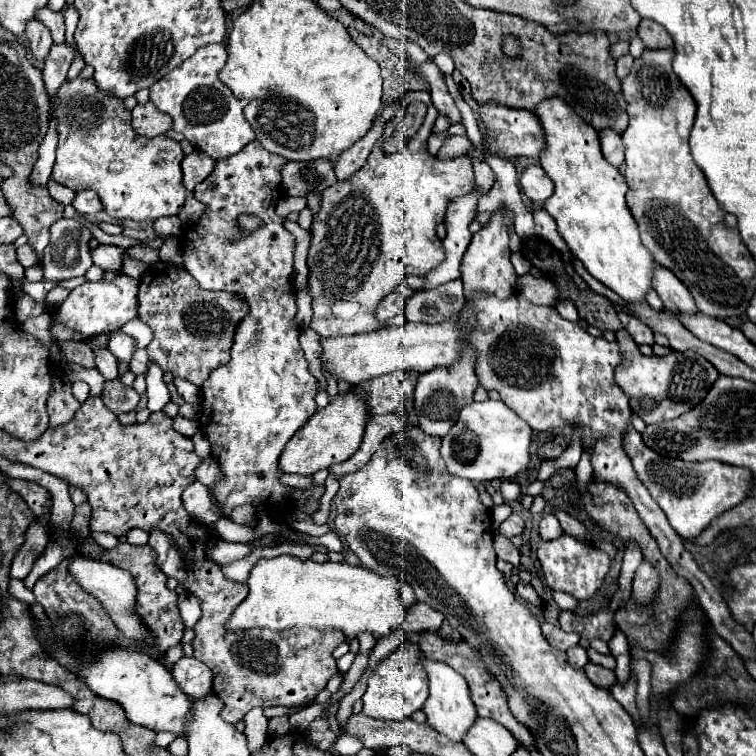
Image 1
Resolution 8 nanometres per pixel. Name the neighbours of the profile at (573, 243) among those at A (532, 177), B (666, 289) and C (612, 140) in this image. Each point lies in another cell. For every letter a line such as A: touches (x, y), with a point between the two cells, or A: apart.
A: touches (550, 180)
B: touches (651, 274)
C: touches (603, 154)

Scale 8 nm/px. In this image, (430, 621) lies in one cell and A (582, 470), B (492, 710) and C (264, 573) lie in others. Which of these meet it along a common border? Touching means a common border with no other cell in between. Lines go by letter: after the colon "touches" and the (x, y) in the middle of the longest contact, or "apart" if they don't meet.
A: apart
B: touches (432, 630)
C: touches (403, 617)

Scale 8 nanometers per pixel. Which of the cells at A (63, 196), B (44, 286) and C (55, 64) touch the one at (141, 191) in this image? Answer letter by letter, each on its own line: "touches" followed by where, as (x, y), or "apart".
A: touches (63, 185)
B: apart
C: touches (56, 91)

